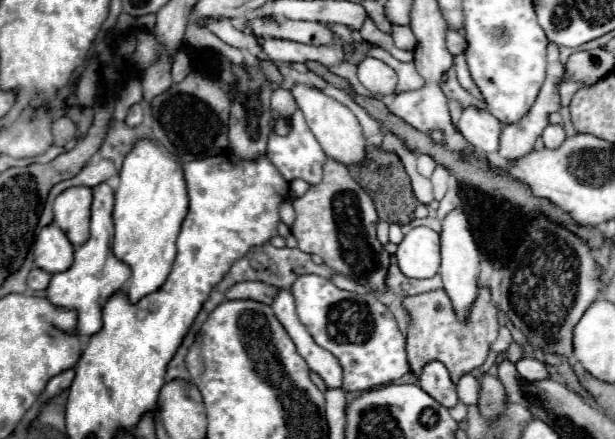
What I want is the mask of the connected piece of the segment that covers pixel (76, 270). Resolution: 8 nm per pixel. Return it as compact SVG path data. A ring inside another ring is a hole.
M102 182L94 188L94 202L92 202L92 226L90 238L74 252L74 264L60 274L54 274L50 286L46 290L46 298L62 308L78 310L78 334L96 334L102 328L102 306L104 302L116 292L126 286L130 280L130 266L126 262L118 262L112 252L114 240L114 222L112 222L112 208L114 208L114 192L112 188Z

